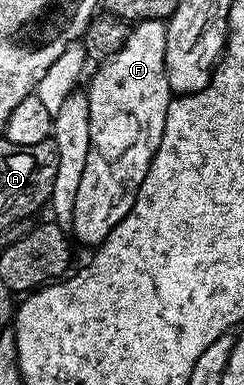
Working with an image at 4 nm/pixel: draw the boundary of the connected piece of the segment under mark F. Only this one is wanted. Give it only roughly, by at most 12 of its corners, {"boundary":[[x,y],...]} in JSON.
{"boundary":[[166,21],[128,29],[85,87],[89,160],[69,230],[125,220],[173,97]]}

